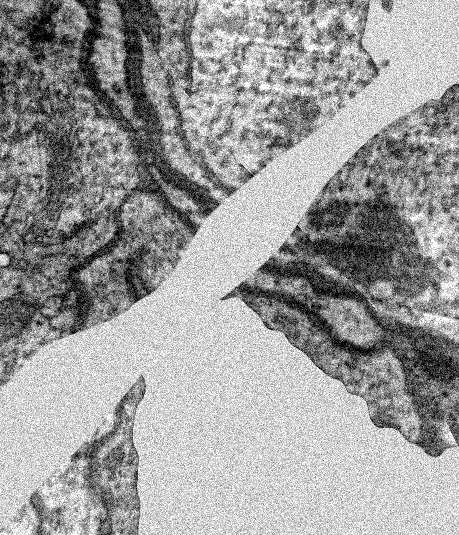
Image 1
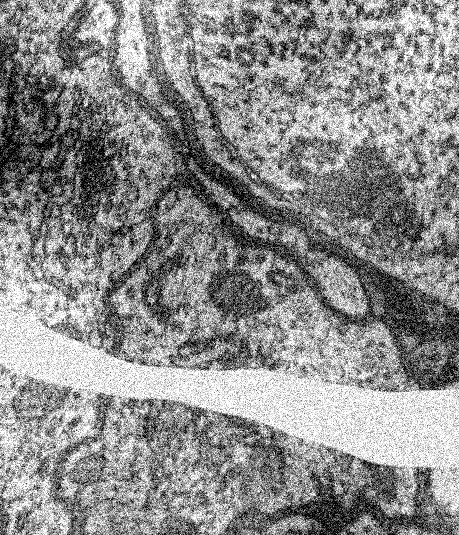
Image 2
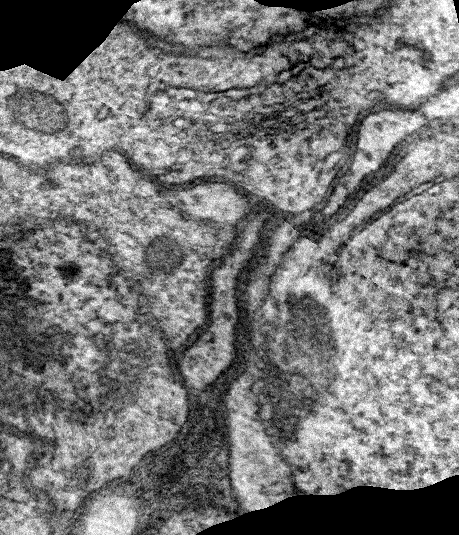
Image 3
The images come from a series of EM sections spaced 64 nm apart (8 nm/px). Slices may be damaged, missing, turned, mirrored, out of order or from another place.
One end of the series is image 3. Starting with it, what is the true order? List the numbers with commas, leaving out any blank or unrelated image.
3, 2, 1

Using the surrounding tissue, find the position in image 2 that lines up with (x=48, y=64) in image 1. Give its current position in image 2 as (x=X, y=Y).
(x=81, y=72)

